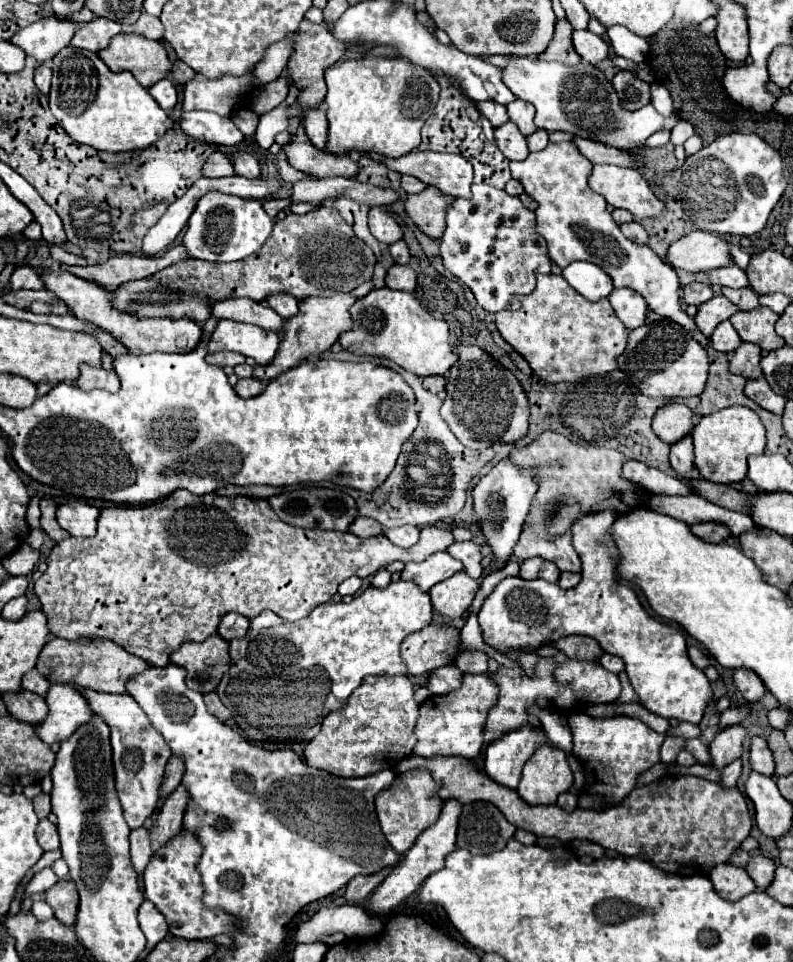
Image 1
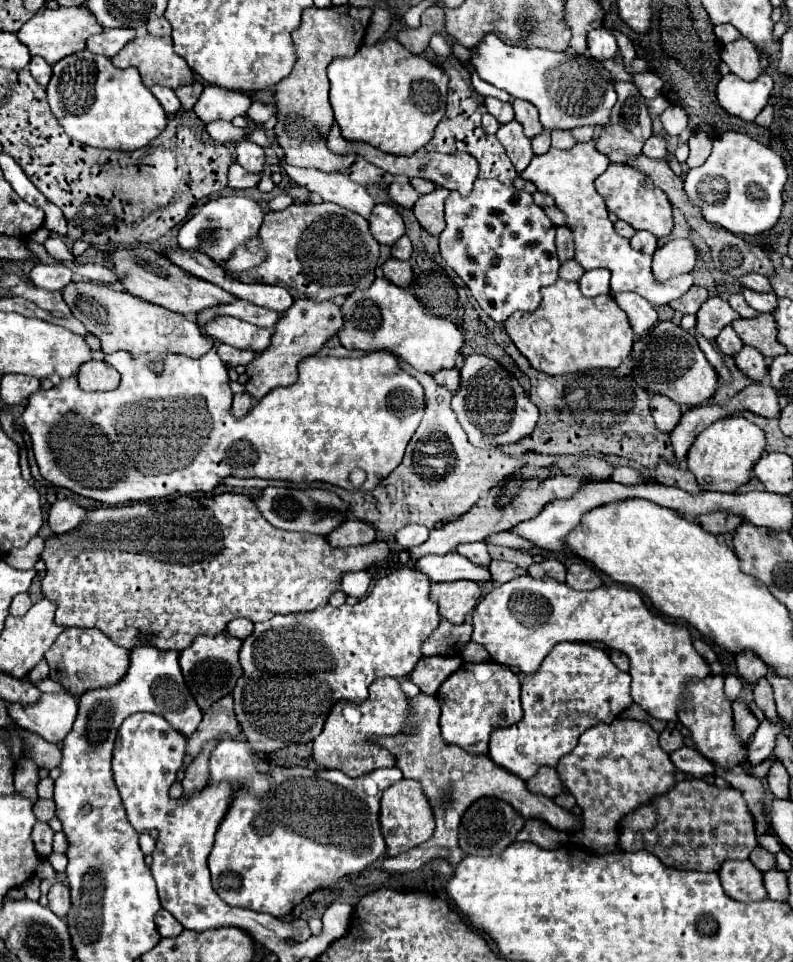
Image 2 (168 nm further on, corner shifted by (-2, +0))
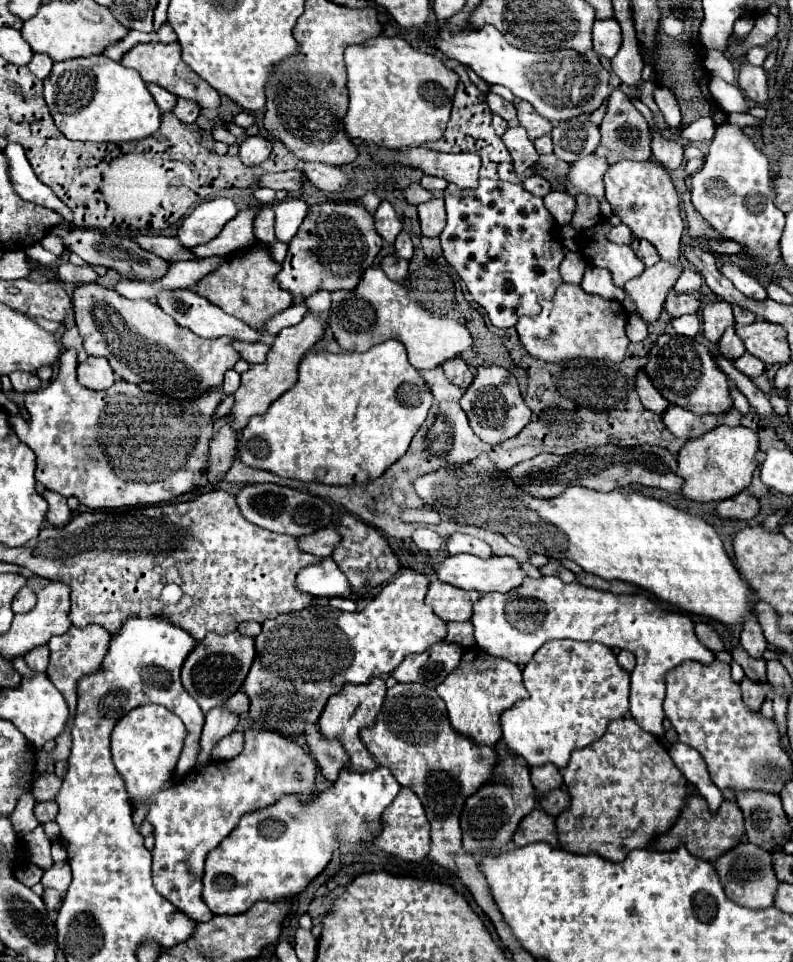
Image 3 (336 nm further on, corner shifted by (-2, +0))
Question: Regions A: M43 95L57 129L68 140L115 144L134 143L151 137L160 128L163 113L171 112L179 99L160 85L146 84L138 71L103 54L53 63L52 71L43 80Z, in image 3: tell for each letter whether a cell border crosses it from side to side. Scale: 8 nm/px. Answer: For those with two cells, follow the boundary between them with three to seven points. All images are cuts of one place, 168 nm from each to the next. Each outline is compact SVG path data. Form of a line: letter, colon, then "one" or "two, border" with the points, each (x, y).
A: two, border (147, 84), (151, 97), (163, 112)

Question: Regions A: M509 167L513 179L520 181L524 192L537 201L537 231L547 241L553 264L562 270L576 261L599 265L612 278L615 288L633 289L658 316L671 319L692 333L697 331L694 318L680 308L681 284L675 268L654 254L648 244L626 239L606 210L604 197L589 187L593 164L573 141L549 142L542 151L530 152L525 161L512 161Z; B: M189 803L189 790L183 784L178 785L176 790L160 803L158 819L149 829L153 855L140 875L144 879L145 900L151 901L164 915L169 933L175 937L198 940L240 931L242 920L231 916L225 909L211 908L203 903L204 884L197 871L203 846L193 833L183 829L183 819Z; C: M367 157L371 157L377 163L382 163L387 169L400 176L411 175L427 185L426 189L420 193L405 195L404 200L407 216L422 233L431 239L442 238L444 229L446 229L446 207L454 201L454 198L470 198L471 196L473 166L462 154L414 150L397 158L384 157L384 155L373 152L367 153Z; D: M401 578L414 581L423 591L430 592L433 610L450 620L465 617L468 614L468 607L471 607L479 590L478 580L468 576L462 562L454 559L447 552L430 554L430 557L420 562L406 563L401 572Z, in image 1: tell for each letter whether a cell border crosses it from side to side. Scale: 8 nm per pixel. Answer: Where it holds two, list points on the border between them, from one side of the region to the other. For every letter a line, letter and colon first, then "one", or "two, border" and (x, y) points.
A: one
B: two, border (182, 829), (167, 841), (153, 853)
C: two, border (427, 186), (437, 186), (453, 198)
D: two, border (464, 571), (458, 571), (452, 576), (440, 580), (429, 591)

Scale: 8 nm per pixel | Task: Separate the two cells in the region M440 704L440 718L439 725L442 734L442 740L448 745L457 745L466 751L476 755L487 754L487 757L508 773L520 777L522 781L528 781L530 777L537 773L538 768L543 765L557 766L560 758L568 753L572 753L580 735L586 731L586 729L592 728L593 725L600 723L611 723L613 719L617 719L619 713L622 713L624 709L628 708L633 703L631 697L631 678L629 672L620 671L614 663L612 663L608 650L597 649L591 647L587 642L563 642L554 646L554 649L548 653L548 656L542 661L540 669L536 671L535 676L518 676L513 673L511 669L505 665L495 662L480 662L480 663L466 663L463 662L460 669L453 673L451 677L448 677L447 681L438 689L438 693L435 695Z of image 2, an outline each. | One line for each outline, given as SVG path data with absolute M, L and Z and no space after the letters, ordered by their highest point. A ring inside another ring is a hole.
M563 642L558 643L558 645L554 646L554 649L548 653L548 656L544 658L542 661L542 665L540 665L540 669L536 671L535 676L522 676L521 680L521 706L523 709L523 717L519 723L515 723L511 727L502 727L500 729L496 729L490 737L489 741L489 750L487 757L494 762L494 764L498 765L508 773L512 773L512 775L516 775L516 777L520 777L522 781L528 781L530 777L537 773L538 768L543 765L549 766L557 766L560 758L564 757L564 755L568 755L568 753L572 753L576 744L578 744L578 740L580 735L586 731L586 729L592 728L593 725L600 723L611 723L613 719L617 719L619 713L622 713L624 709L628 708L629 705L633 703L631 697L631 678L629 672L620 671L614 663L612 663L608 650L597 649L596 647L591 647L591 645L587 642Z
M463 662L460 669L448 677L447 681L438 689L435 697L440 704L439 725L442 740L448 745L457 745L466 751L476 755L488 754L489 741L492 733L502 727L511 727L519 723L523 717L521 706L521 680L522 677L513 673L505 665L495 662L466 663Z

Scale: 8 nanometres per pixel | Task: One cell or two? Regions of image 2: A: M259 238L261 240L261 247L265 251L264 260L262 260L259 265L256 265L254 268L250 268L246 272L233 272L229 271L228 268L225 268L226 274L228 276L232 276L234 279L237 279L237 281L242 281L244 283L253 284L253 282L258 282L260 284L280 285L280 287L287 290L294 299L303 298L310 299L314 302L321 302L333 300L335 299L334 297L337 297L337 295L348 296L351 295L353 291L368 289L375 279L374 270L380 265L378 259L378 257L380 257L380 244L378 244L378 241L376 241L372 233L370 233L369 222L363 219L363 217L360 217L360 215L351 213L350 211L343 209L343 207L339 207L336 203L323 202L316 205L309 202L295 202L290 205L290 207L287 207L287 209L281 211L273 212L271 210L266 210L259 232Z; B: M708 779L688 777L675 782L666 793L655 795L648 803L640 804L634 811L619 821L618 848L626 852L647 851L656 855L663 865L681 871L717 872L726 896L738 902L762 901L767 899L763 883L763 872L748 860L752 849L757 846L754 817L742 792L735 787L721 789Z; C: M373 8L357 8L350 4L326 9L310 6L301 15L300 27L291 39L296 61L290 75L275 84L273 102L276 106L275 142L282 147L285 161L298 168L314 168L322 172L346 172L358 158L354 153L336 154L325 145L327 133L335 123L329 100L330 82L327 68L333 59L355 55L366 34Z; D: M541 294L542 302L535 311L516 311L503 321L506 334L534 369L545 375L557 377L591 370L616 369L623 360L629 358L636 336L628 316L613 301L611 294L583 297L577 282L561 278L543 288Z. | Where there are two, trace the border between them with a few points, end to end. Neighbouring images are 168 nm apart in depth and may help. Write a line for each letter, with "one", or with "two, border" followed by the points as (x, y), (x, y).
A: one
B: two, border (747, 859), (727, 859), (717, 871)
C: one
D: one

